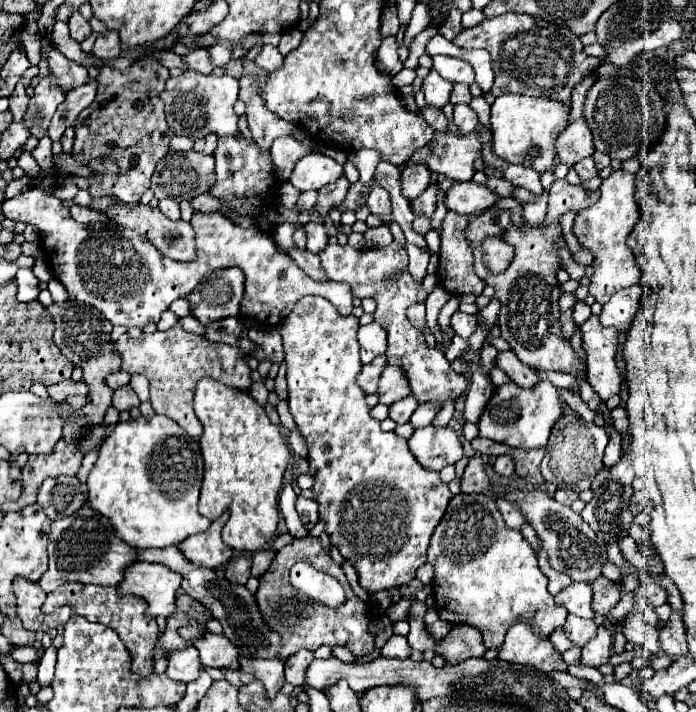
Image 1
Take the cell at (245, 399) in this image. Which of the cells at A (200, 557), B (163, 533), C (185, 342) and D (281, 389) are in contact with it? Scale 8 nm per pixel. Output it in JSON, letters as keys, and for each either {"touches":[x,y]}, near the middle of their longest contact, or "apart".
{"A":{"touches":[222,529]},"B":{"touches":[201,483]},"C":{"touches":[193,397]},"D":"apart"}

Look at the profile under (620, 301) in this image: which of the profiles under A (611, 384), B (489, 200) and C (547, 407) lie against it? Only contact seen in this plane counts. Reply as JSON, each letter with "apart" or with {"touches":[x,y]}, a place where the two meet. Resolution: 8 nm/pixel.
{"A":{"touches":[610,326]},"B":"apart","C":"apart"}

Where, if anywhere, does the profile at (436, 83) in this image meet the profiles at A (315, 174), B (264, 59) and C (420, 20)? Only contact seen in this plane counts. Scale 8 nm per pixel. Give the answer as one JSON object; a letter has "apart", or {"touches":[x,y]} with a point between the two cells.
{"A":"apart","B":"apart","C":"apart"}

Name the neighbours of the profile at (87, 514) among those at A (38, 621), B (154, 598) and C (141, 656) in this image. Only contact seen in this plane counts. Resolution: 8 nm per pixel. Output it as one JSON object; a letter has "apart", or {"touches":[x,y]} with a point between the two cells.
{"A":{"touches":[42,587]},"B":{"touches":[125,570]},"C":{"touches":[83,583]}}

